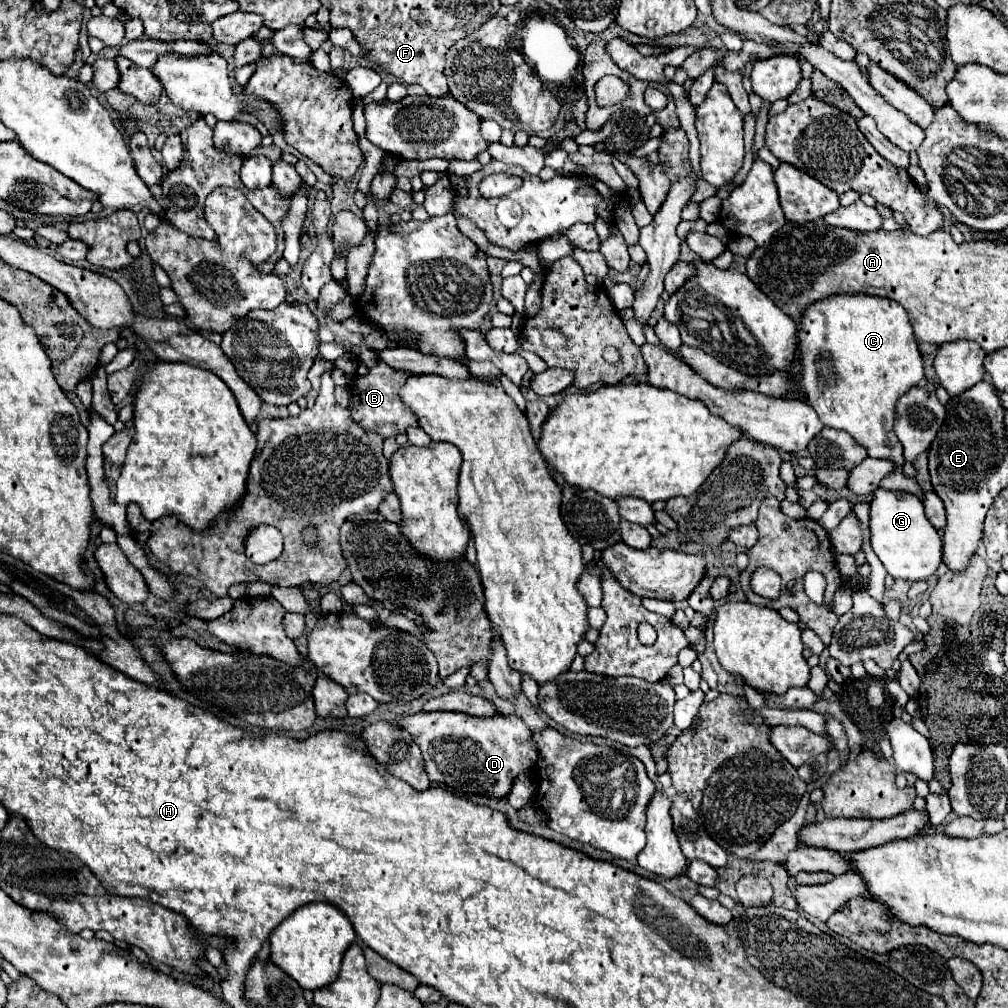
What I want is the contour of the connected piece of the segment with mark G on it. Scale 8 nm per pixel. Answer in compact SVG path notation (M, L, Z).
M876 489L870 507L870 545L886 571L894 579L906 581L924 581L932 577L942 563L942 541L938 531L926 519L922 501L906 491Z

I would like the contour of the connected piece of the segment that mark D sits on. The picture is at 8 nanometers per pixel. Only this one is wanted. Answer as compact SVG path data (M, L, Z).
M420 711L402 717L396 723L408 729L418 741L430 781L458 787L466 793L504 797L508 795L514 777L532 767L538 759L538 749L532 741L532 733L516 715L468 717L464 713L452 711Z

